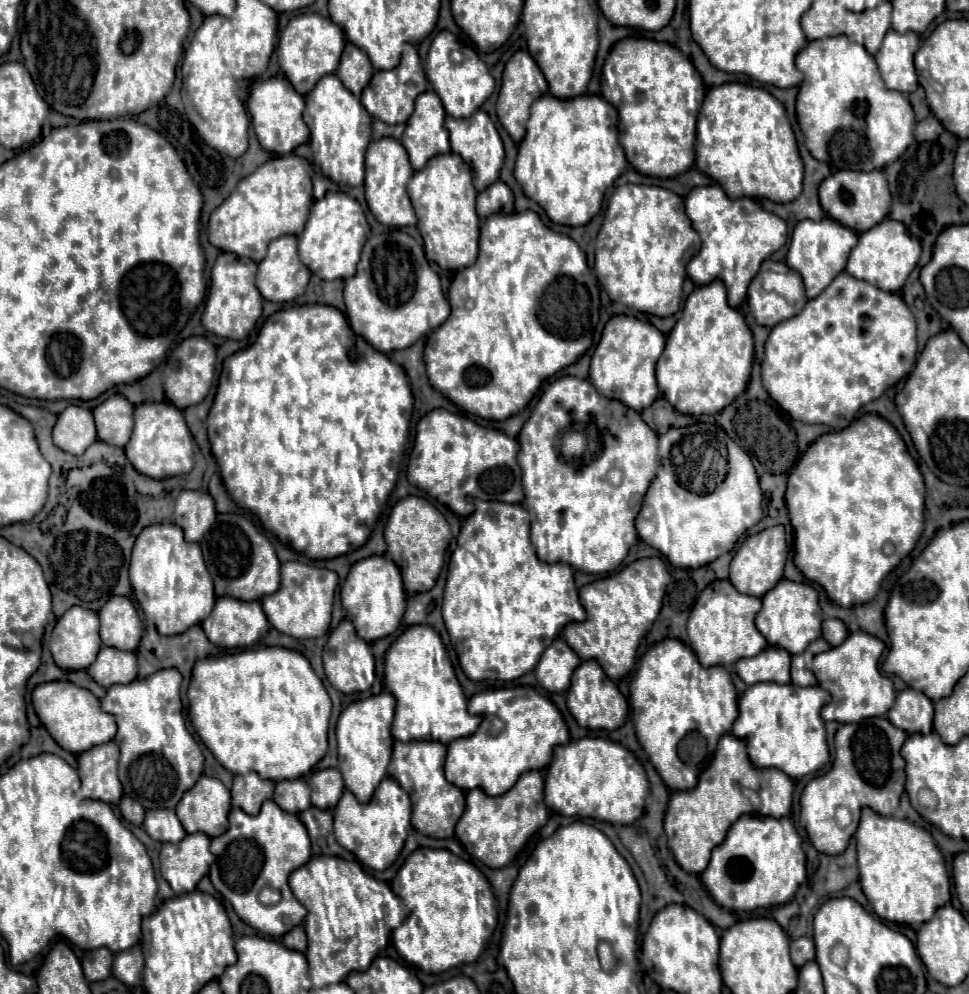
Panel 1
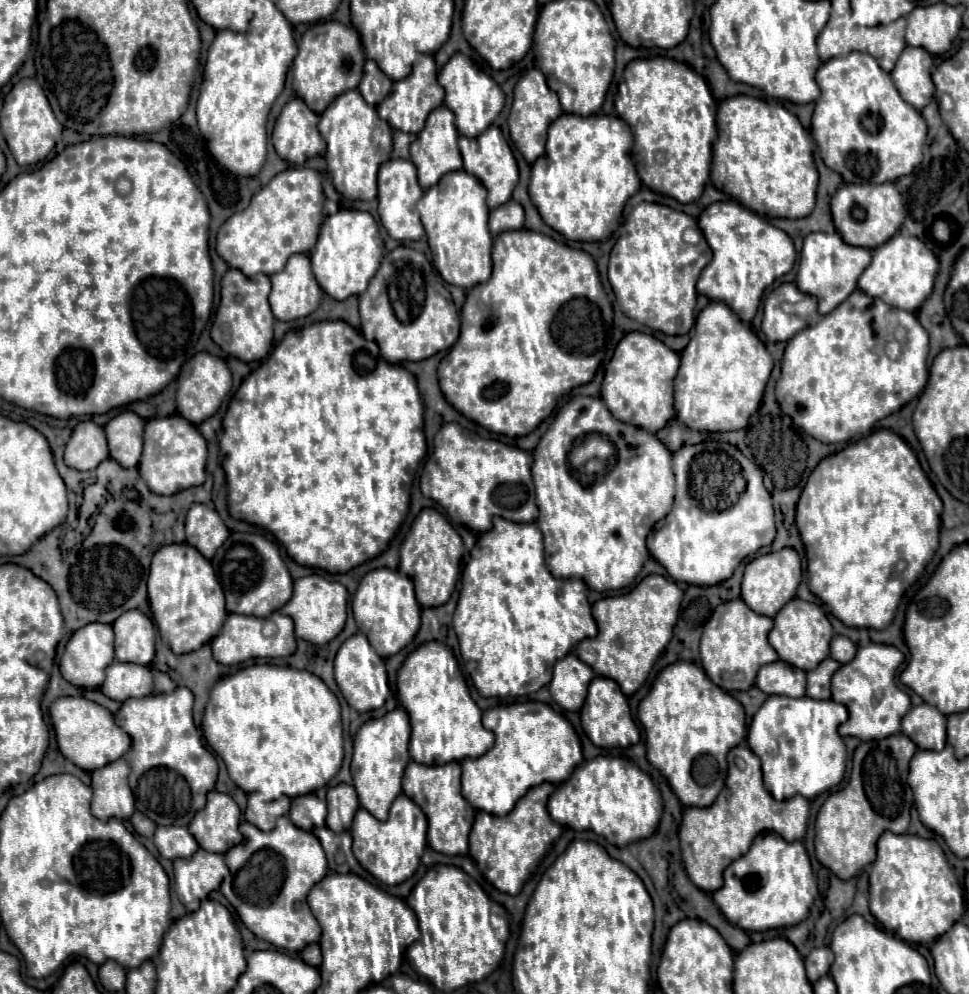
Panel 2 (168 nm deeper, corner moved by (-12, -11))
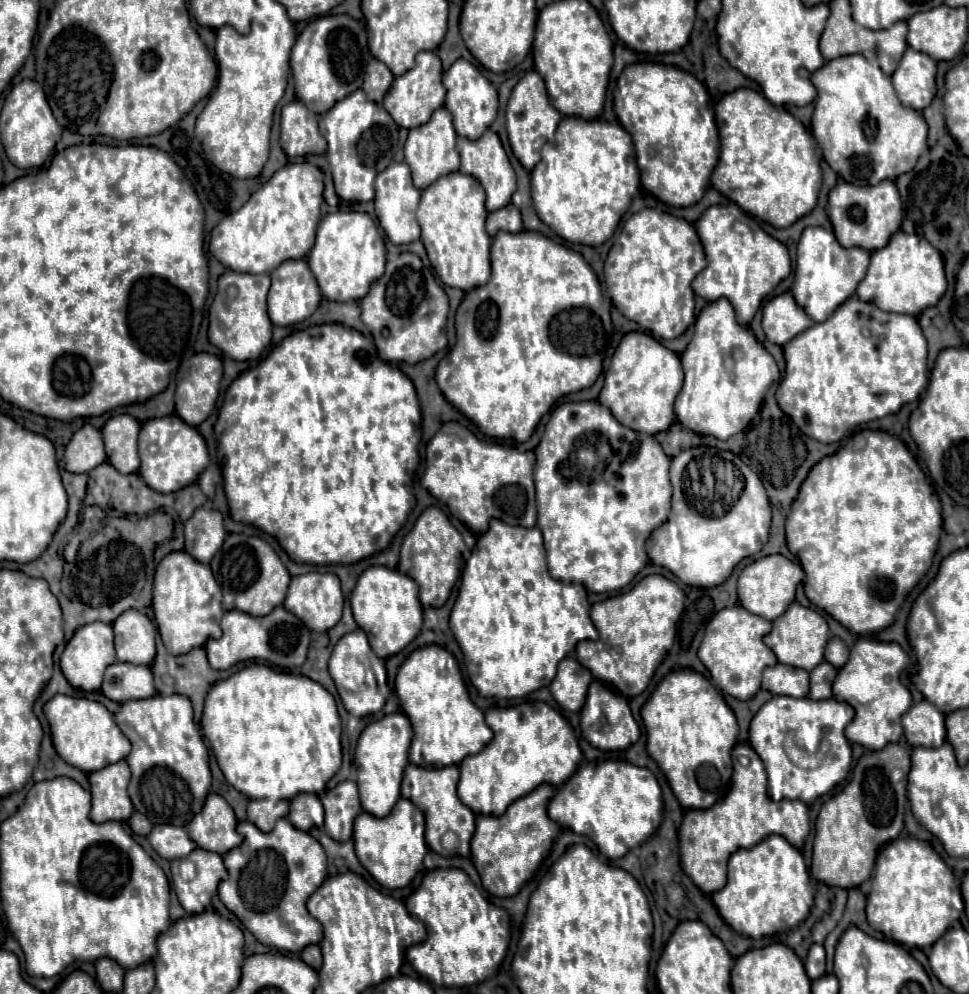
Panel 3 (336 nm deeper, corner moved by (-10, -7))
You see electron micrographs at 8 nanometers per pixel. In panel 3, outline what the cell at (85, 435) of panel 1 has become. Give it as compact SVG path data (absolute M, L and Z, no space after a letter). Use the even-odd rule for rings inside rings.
M84 425L78 429L64 451L64 467L72 473L88 473L106 461L104 441L96 427Z

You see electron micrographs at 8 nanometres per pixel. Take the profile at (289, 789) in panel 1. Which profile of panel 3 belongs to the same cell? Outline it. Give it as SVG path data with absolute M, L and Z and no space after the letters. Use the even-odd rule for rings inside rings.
M300 793L290 801L290 823L302 831L321 827L324 823L324 809L316 794Z

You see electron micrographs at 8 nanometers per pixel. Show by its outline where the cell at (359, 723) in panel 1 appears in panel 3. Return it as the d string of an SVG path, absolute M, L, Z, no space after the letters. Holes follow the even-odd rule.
M402 711L384 715L382 719L366 725L366 729L358 737L354 767L358 771L358 791L364 811L376 817L388 815L392 811L396 799L400 797L400 781L404 767L408 765L408 747L412 741L412 725Z

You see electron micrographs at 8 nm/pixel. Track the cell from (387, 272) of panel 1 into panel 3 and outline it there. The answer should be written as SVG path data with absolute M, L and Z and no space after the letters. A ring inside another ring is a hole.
M404 251L394 259L386 261L386 273L376 279L368 295L360 301L362 321L374 337L380 359L388 363L418 363L444 349L446 339L446 317L448 317L448 295L428 273L418 255Z

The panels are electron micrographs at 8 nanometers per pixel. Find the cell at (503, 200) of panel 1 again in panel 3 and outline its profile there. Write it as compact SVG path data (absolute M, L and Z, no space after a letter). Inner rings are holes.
M508 203L508 207L502 207L500 211L488 213L486 219L486 231L490 237L494 237L498 231L520 231L522 229L522 219L520 219L520 209Z

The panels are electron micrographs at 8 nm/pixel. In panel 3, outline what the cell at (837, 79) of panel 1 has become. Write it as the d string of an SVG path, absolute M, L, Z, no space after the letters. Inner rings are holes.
M844 55L844 57L838 57L838 59L826 61L824 67L820 67L820 69L812 75L812 83L814 83L814 87L818 89L818 97L814 99L814 107L816 107L816 109L814 109L814 115L812 115L812 135L814 135L814 139L818 141L826 163L828 163L842 179L846 179L846 181L852 183L852 185L876 185L876 183L880 183L880 181L884 181L884 179L892 179L892 181L894 181L898 175L902 175L904 171L910 171L910 169L918 163L918 157L926 151L926 133L928 133L926 121L924 121L924 117L922 117L918 111L914 111L912 107L906 107L906 105L902 105L902 103L898 101L898 97L896 97L896 93L894 93L894 87L892 87L892 81L890 81L890 75L886 75L878 65L868 63L862 55Z

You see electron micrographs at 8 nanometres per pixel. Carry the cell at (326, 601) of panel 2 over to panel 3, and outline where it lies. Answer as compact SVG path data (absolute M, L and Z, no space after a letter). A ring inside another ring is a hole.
M306 573L306 575L296 575L290 581L288 595L284 601L284 609L296 615L304 625L312 631L324 633L330 627L334 627L340 617L342 617L342 605L344 605L344 595L340 589L340 579L332 573Z

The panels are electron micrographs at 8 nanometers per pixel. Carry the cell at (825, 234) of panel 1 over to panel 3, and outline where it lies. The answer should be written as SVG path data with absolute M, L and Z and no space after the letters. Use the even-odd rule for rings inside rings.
M806 227L802 231L802 237L798 241L798 257L796 257L796 279L792 285L792 295L796 303L808 311L808 315L814 321L824 321L832 311L844 303L844 299L852 297L860 279L864 277L864 271L868 269L870 253L854 247L844 249L836 241L832 231L826 231L822 227Z

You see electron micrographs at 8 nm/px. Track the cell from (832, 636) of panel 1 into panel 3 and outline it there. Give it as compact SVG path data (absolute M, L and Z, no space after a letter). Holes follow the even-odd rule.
M832 637L824 651L824 659L834 667L842 667L848 661L848 647L840 637Z

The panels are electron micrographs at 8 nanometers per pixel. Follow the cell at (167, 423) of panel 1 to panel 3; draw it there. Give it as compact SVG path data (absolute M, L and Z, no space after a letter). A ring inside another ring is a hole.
M178 415L146 421L140 429L138 451L140 451L140 461L142 461L138 475L144 479L148 487L160 493L172 493L194 483L210 461L206 443L202 435L198 433L198 429L186 425Z

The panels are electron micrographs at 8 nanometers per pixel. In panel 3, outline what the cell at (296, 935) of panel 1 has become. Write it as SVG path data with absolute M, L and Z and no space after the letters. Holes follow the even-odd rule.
M308 945L304 947L304 951L300 953L300 959L304 963L308 963L312 969L320 969L320 963L322 963L322 953L320 953L320 947L318 945Z

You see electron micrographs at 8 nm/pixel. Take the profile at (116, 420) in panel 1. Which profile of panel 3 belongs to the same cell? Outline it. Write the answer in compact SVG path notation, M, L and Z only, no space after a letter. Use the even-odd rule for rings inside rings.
M116 415L102 427L108 463L112 463L124 475L136 473L140 465L136 447L138 431L140 423L132 415Z

